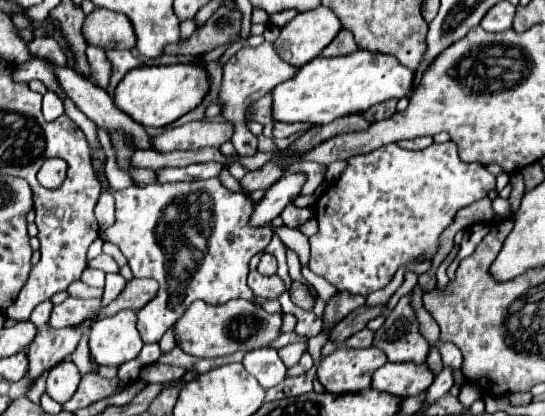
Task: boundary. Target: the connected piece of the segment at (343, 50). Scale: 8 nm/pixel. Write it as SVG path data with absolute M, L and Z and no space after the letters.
M343 28L343 30L333 38L333 42L321 52L321 56L343 56L343 54L349 54L349 52L353 52L353 50L357 50L357 44L355 44L355 40L353 40L353 34Z

